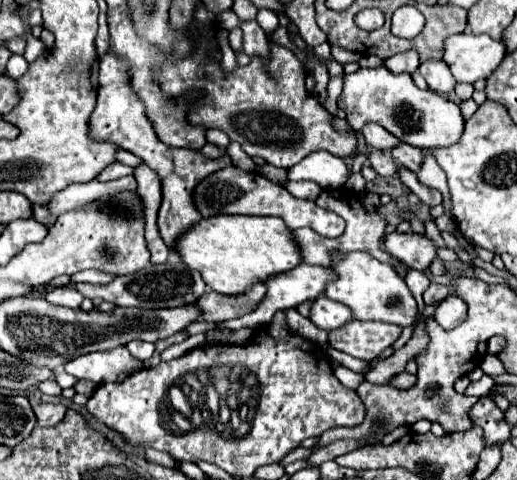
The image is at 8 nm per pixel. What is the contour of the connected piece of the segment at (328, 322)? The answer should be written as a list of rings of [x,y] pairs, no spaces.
[[[317,297],[311,305],[311,315],[309,315],[309,321],[313,325],[317,325],[319,329],[325,329],[325,331],[331,331],[331,329],[337,329],[339,325],[345,325],[347,321],[351,321],[351,311],[343,305],[343,303],[337,303],[337,301],[331,301],[327,297]]]

